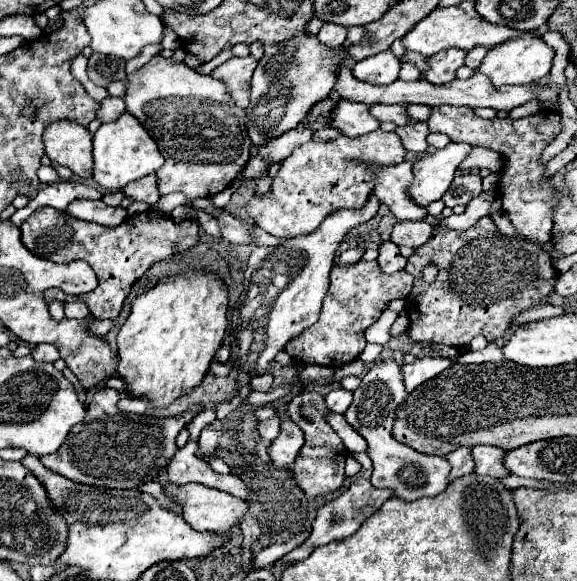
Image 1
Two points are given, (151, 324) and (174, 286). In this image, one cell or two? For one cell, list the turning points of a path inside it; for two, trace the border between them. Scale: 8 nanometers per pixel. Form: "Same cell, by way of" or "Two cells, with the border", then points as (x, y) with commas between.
Same cell, by way of (163, 307)

